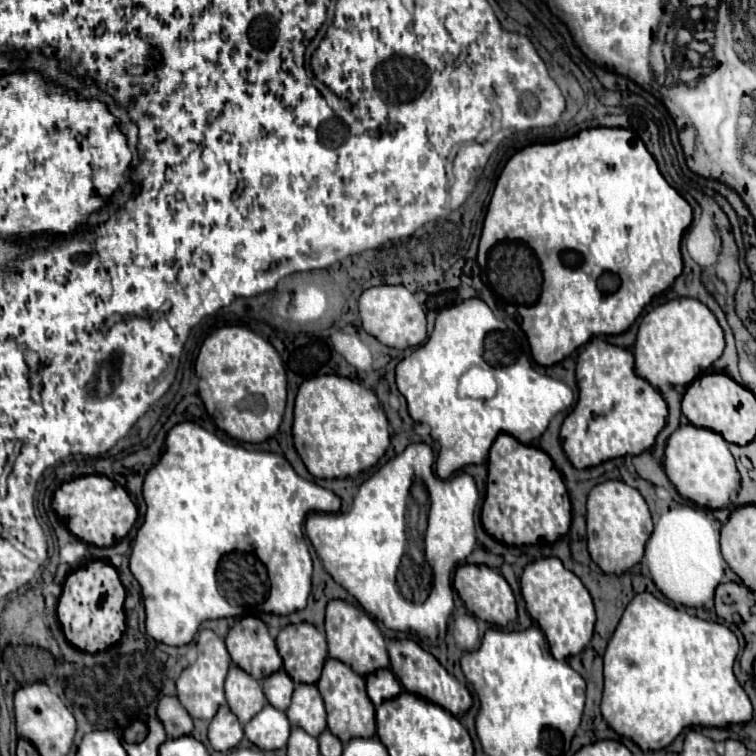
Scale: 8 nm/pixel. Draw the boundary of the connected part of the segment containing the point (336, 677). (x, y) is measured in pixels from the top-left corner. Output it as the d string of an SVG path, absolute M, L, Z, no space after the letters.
M327 658L323 674L317 682L317 688L323 696L325 710L327 710L327 728L347 744L353 738L373 738L375 736L375 706L367 696L363 676L355 674L347 664Z

